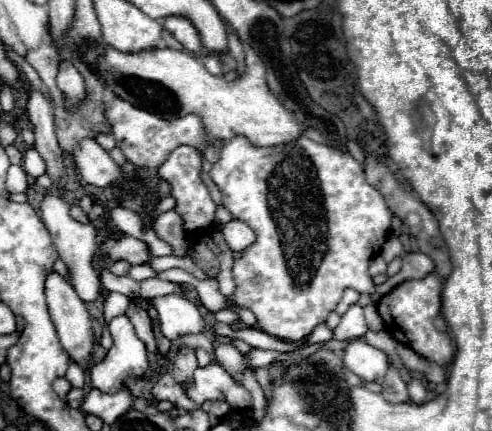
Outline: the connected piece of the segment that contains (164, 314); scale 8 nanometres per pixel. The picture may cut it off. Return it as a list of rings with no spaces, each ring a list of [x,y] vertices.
[[[172,294],[172,296],[160,296],[150,300],[158,310],[158,320],[164,336],[170,340],[176,340],[186,334],[198,334],[204,332],[206,324],[200,314],[200,310],[184,296]]]

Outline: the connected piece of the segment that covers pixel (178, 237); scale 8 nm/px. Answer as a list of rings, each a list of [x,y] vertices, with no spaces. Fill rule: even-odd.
[[[168,210],[156,216],[152,222],[152,230],[160,240],[168,242],[174,248],[174,256],[186,256],[190,244],[188,244],[186,230],[182,228],[182,216],[178,216],[176,210]]]

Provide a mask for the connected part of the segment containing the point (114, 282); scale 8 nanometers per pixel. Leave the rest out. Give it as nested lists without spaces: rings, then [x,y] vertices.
[[[102,270],[100,274],[100,280],[102,280],[102,286],[110,292],[120,292],[128,298],[136,298],[138,296],[138,282],[132,280],[130,276],[114,276],[110,270]]]

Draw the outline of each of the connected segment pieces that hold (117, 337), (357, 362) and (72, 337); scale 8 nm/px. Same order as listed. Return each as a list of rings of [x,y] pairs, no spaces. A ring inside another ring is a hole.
[[[126,314],[116,316],[108,322],[110,336],[112,336],[112,348],[106,352],[104,360],[96,366],[92,366],[90,374],[92,374],[92,384],[94,388],[102,390],[102,392],[116,392],[118,388],[122,388],[122,382],[126,378],[142,378],[150,366],[148,362],[148,352],[146,352],[146,344],[136,336],[134,328],[130,326],[130,318]]]
[[[362,338],[350,340],[344,348],[344,366],[354,372],[362,382],[382,382],[386,370],[390,366],[390,358],[386,352],[370,346]]]
[[[56,272],[48,274],[48,278],[46,278],[46,298],[48,298],[50,316],[56,326],[62,348],[68,352],[68,356],[76,364],[88,362],[92,356],[92,348],[94,348],[94,332],[92,332],[92,320],[90,320],[90,314],[88,314],[84,302],[78,298],[78,294],[70,286],[70,282],[64,280],[62,276],[58,276]]]

